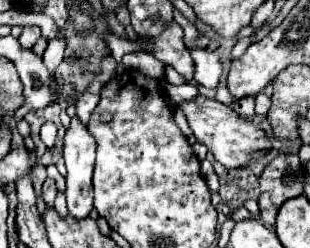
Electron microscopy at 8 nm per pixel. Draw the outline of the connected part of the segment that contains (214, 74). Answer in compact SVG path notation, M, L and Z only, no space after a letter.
M195 47L191 51L191 57L195 61L195 81L207 89L215 89L223 73L221 57L215 51L203 47Z

